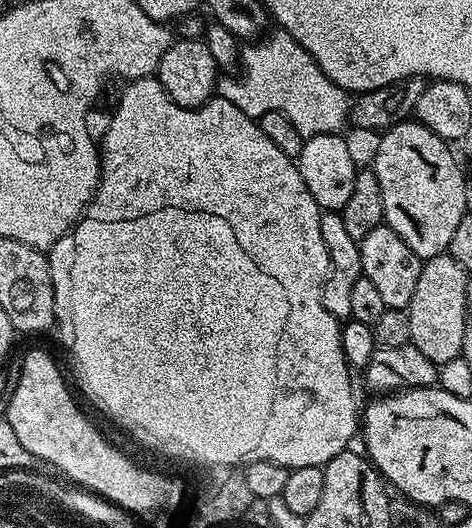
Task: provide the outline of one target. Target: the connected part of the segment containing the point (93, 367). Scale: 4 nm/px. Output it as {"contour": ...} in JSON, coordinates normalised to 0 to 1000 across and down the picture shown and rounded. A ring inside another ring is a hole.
{"contour":[[[331,146],[305,150],[280,150],[265,159],[258,182],[242,203],[242,220],[225,241],[216,263],[212,256],[212,330],[208,333],[208,362],[199,375],[182,390],[172,415],[157,424],[153,441],[127,449],[119,464],[104,477],[106,515],[110,517],[110,547],[114,549],[114,600],[119,606],[119,629],[131,640],[136,655],[148,663],[157,678],[157,703],[165,708],[165,733],[174,739],[172,754],[191,756],[191,763],[216,786],[227,786],[250,809],[261,809],[288,837],[335,862],[354,862],[360,869],[396,869],[403,877],[430,877],[436,884],[496,884],[534,875],[576,875],[608,888],[625,884],[682,884],[703,866],[712,866],[725,854],[744,845],[742,830],[752,830],[763,809],[763,771],[750,765],[750,733],[742,727],[746,699],[733,689],[729,661],[725,659],[725,623],[720,606],[703,600],[695,585],[686,585],[682,568],[682,544],[691,538],[691,523],[699,517],[699,496],[695,494],[695,472],[686,472],[686,449],[678,441],[678,411],[682,394],[669,388],[661,366],[653,366],[653,350],[644,350],[644,335],[636,335],[631,313],[625,303],[612,301],[559,252],[547,242],[540,227],[528,225],[492,191],[468,184],[456,184],[428,203],[386,205],[364,191],[364,186],[350,174],[347,161]],[[146,559],[157,559],[157,581],[131,581],[131,572]]]}

